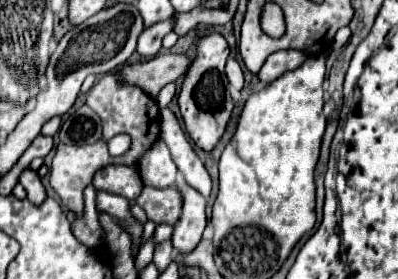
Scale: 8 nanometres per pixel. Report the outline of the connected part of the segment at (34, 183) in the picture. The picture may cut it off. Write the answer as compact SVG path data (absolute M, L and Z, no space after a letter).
M27 167L27 169L21 173L19 183L25 187L27 199L29 199L33 205L41 205L41 203L45 201L47 193L45 193L45 187L43 187L43 183L41 183L37 171L33 171L31 167Z

